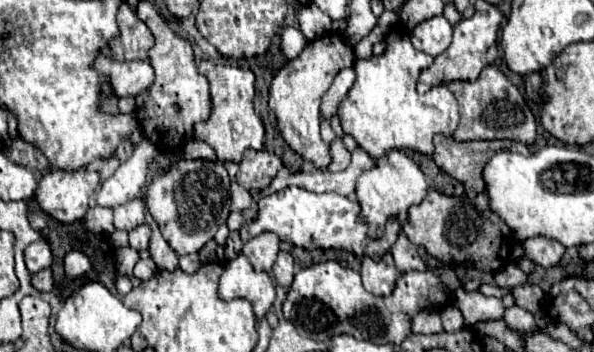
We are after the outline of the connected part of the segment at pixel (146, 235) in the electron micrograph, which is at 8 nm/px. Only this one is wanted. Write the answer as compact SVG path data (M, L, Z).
M144 223L144 225L140 225L140 227L130 231L130 243L128 245L132 249L136 249L136 251L144 251L144 249L148 249L150 235L152 235L152 229L150 229L150 225Z

